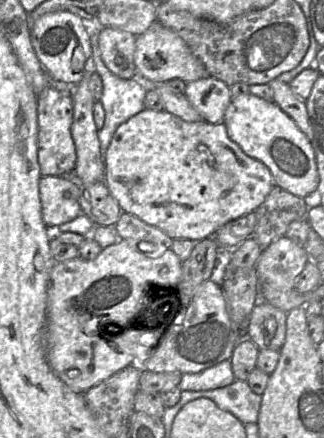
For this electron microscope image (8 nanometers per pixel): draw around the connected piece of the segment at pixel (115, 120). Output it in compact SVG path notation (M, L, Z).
M83 19L83 23L90 36L90 44L92 50L92 62L94 66L94 72L98 73L103 82L103 93L100 98L100 102L103 105L105 112L105 122L103 127L98 131L98 139L100 142L100 151L102 155L102 160L107 152L110 145L111 139L116 131L116 129L125 121L127 121L132 116L141 112L144 107L144 100L146 91L148 90L148 84L134 77L132 79L122 79L114 75L103 63L100 55L100 50L98 47L98 33L103 27L97 21L97 19L89 20Z

